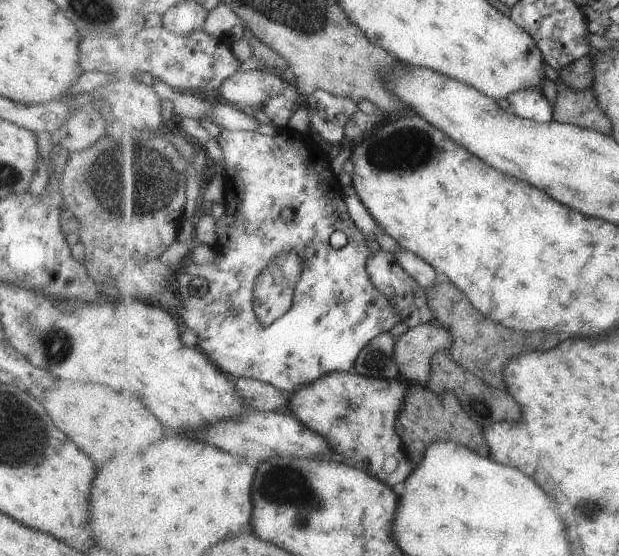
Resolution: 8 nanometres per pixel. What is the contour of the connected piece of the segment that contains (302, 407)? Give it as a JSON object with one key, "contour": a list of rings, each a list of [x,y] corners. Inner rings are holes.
{"contour":[[[354,370],[334,371],[290,392],[293,395],[288,408],[312,430],[323,434],[338,454],[354,458],[354,464],[393,487],[406,482],[416,469],[397,429],[409,384],[404,378],[379,379]]]}

